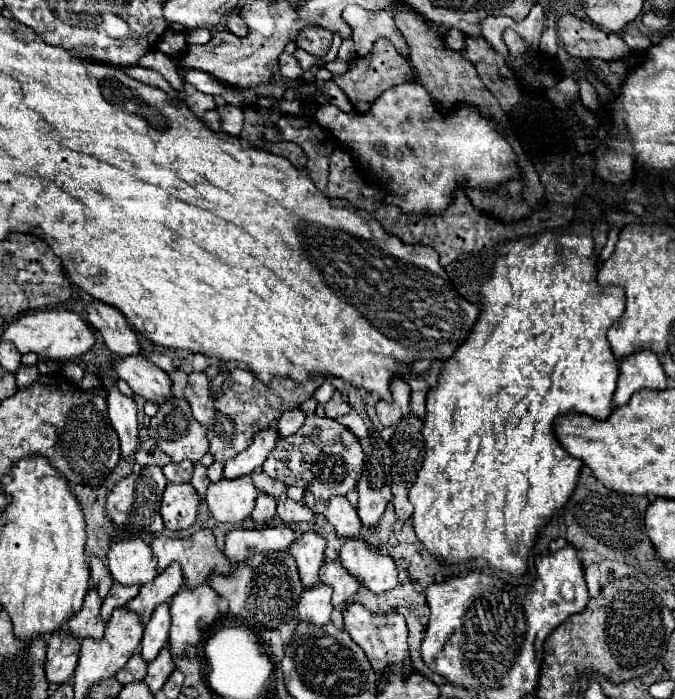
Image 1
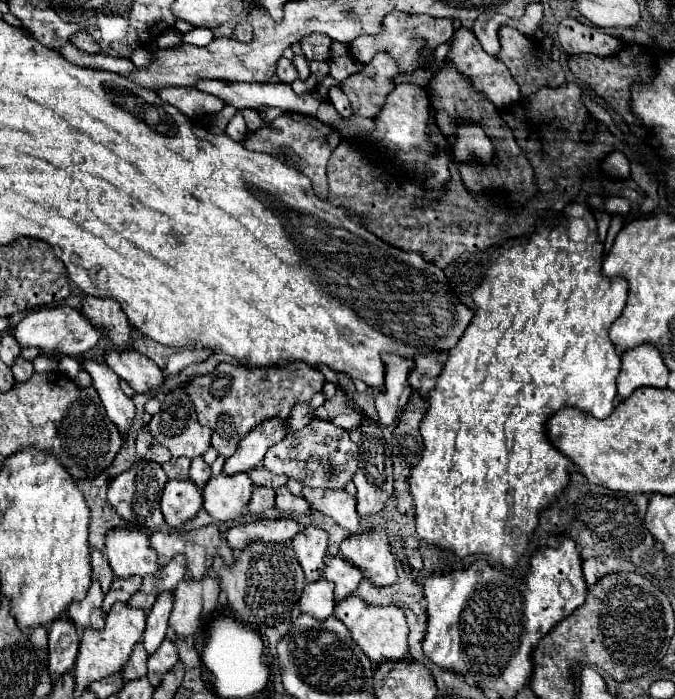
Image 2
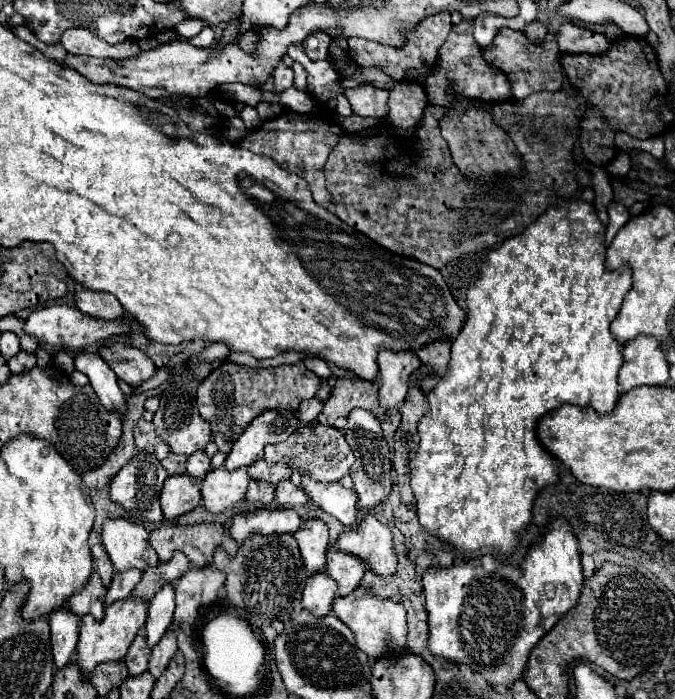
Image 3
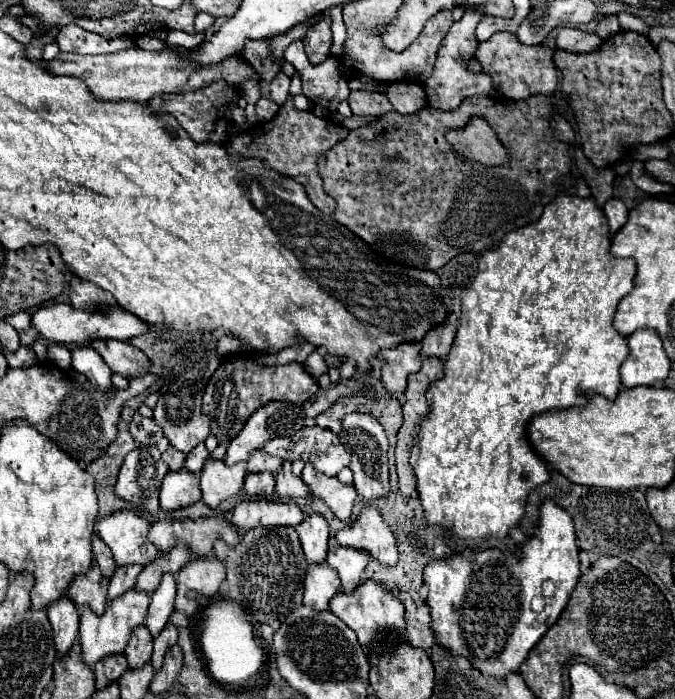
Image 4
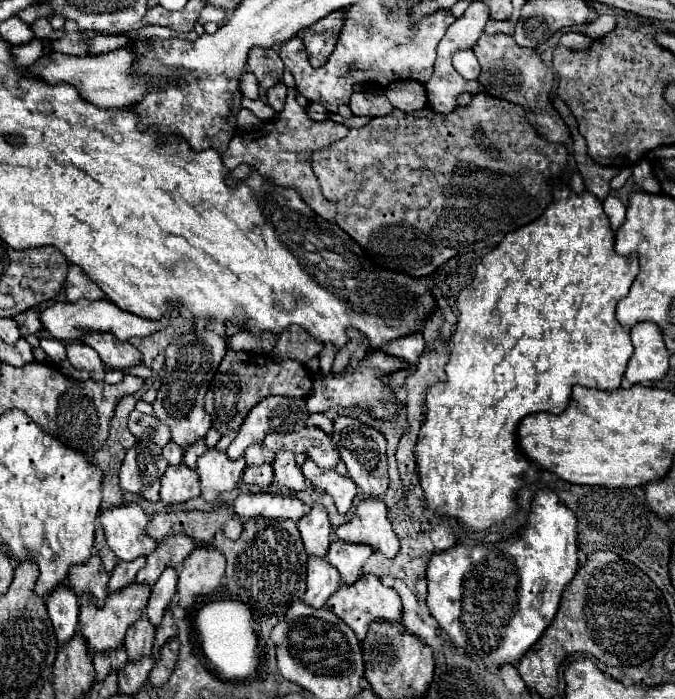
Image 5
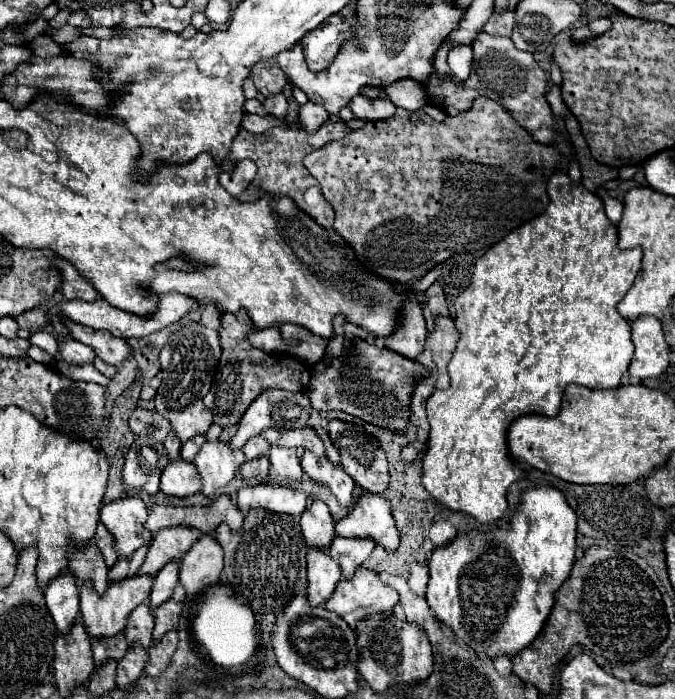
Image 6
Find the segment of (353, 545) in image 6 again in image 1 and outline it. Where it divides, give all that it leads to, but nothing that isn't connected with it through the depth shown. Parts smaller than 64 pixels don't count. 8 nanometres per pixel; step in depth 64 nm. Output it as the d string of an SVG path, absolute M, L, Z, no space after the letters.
M338 560L322 564L320 582L328 584L334 590L334 596L332 596L334 606L346 606L360 588L360 582L354 576L350 576Z

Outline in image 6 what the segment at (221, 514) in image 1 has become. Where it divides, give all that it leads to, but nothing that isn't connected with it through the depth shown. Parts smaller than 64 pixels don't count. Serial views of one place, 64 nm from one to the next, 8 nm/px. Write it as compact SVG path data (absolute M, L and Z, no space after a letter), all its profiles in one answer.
M220 440L204 442L198 456L194 458L194 464L202 478L202 494L212 498L212 494L234 480L244 462L244 454L238 450L230 450L228 444Z

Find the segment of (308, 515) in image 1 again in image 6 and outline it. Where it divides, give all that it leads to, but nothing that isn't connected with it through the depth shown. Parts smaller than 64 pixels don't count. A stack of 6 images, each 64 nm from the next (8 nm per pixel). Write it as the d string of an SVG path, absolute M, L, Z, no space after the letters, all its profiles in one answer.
M270 448L270 456L268 456L272 470L278 478L286 480L288 484L296 486L302 482L302 468L300 462L296 458L296 450L294 448Z

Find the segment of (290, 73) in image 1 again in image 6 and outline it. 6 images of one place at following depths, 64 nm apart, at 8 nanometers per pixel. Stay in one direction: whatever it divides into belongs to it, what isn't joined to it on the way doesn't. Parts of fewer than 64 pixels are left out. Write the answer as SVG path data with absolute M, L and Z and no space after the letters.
M278 92L274 96L268 96L266 102L264 102L264 108L266 108L268 114L272 114L276 118L284 118L286 116L286 110L288 110L288 102L286 102L284 92Z

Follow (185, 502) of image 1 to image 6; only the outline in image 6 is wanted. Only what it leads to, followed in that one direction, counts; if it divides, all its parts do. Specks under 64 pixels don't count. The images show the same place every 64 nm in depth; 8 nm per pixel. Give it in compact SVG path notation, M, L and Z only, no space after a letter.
M184 460L170 462L162 472L160 490L166 496L178 496L178 498L186 498L200 492L200 476L194 464L188 464Z

